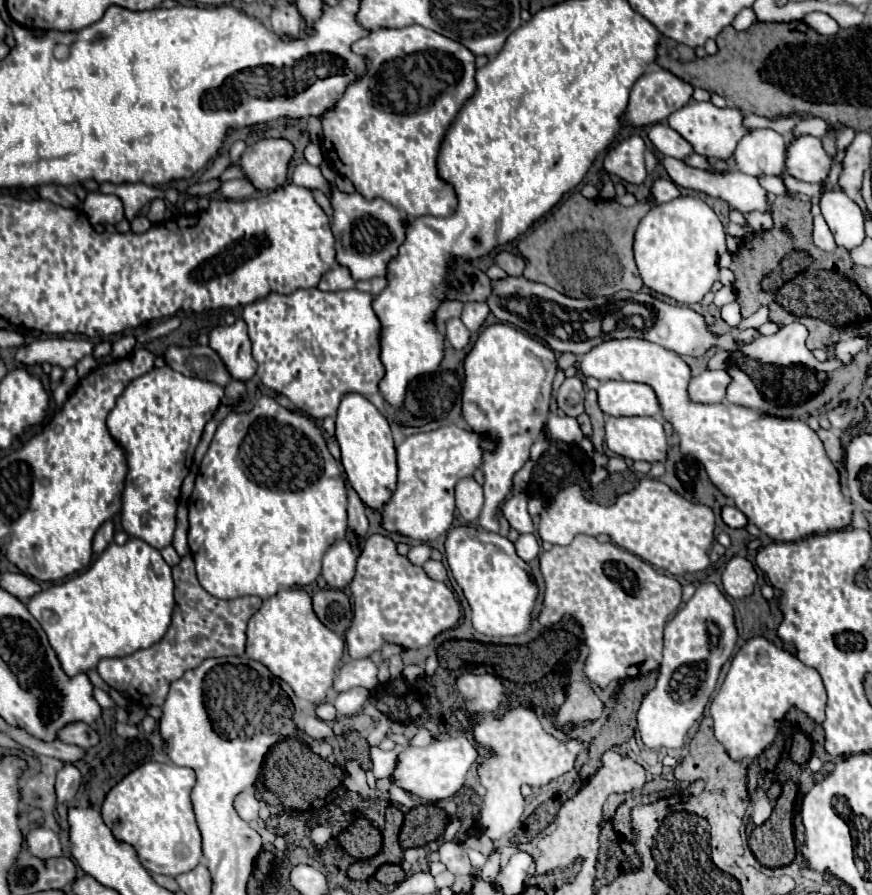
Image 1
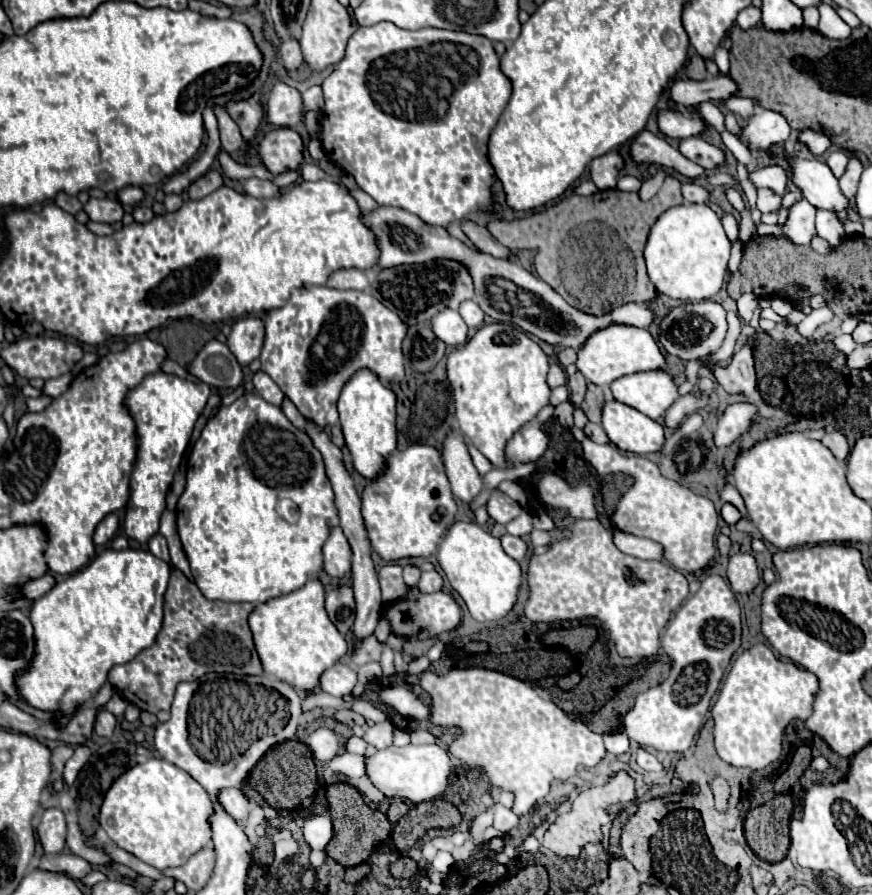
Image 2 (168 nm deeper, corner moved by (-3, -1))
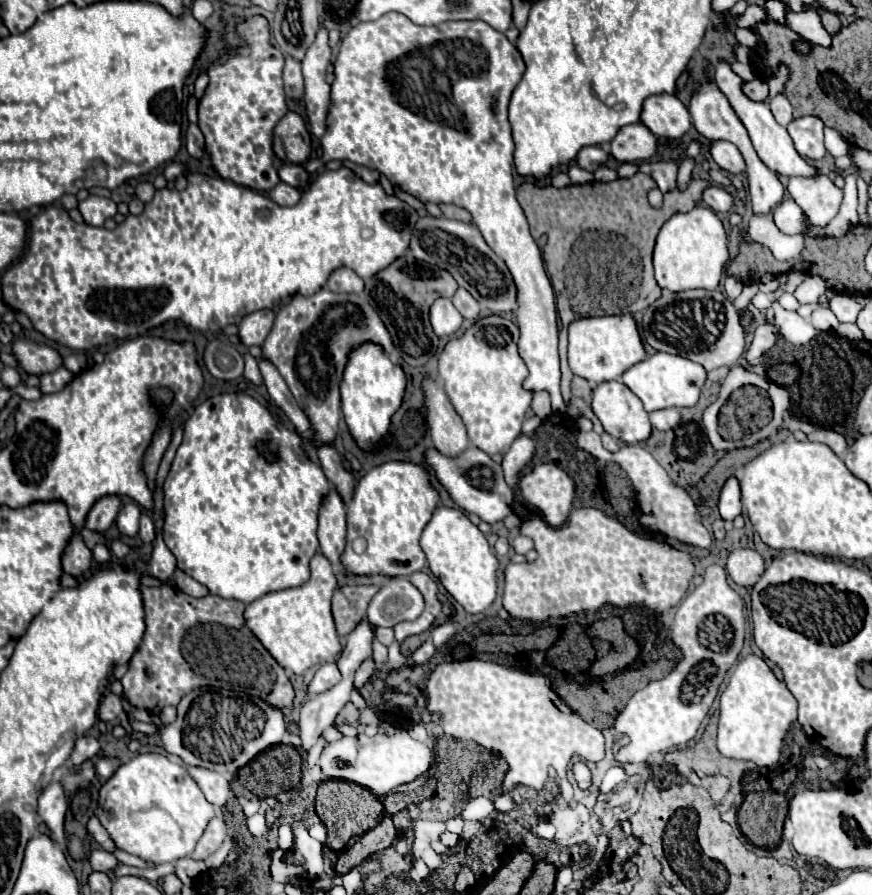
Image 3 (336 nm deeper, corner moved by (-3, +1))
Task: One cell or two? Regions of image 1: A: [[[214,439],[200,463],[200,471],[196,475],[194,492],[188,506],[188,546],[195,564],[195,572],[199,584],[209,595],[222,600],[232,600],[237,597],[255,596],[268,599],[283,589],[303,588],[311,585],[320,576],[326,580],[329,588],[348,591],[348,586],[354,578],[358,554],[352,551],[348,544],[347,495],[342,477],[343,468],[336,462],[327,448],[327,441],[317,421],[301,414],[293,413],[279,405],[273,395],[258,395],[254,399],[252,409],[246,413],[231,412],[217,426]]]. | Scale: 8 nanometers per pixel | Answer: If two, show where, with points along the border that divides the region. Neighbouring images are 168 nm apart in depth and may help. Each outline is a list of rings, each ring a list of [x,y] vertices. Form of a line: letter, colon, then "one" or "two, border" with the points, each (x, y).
A: two, border (346, 538), (338, 538), (323, 553), (320, 564), (321, 575)

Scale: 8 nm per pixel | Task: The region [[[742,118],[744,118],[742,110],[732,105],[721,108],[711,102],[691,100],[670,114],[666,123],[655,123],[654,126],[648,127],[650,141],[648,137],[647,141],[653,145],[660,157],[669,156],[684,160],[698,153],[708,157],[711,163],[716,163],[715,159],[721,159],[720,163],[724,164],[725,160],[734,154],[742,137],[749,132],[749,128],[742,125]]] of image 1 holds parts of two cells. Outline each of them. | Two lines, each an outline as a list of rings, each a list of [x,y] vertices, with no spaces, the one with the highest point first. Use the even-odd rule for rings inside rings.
[[[691,100],[678,111],[670,114],[666,123],[693,145],[695,153],[705,155],[711,163],[716,163],[715,159],[721,159],[720,163],[724,164],[725,160],[734,154],[742,137],[749,132],[749,128],[742,125],[742,118],[744,118],[742,110],[732,105],[721,108],[711,102]]]
[[[655,123],[654,126],[648,127],[647,131],[650,131],[650,141],[648,137],[647,141],[653,145],[660,157],[669,156],[684,160],[695,153],[693,145],[667,123]]]

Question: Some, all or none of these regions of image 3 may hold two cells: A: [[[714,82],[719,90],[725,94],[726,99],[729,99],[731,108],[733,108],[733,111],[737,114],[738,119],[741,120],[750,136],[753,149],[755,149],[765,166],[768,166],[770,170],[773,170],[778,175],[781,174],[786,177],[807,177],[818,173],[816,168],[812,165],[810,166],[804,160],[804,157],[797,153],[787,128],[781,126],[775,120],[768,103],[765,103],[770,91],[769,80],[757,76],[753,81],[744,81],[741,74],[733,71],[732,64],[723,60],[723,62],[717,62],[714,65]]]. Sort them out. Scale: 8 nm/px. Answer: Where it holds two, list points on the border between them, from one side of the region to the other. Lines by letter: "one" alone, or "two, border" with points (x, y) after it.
A: two, border (744, 81), (742, 83), (742, 91), (751, 99), (764, 103)

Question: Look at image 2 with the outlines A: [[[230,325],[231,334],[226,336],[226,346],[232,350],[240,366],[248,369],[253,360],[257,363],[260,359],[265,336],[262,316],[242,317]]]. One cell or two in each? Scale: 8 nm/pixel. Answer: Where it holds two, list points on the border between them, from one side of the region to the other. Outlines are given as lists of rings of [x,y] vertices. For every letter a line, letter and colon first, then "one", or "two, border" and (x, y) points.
A: one

